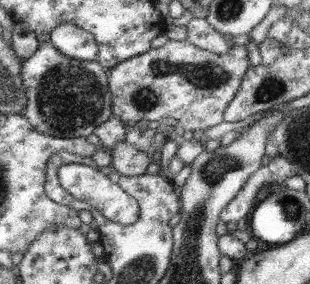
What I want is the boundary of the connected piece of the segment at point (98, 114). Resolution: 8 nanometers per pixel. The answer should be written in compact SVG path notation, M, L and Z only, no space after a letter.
M49 40L41 43L35 53L23 62L21 79L27 104L20 114L45 135L63 139L85 138L113 116L107 68L97 60L81 61L67 57Z

